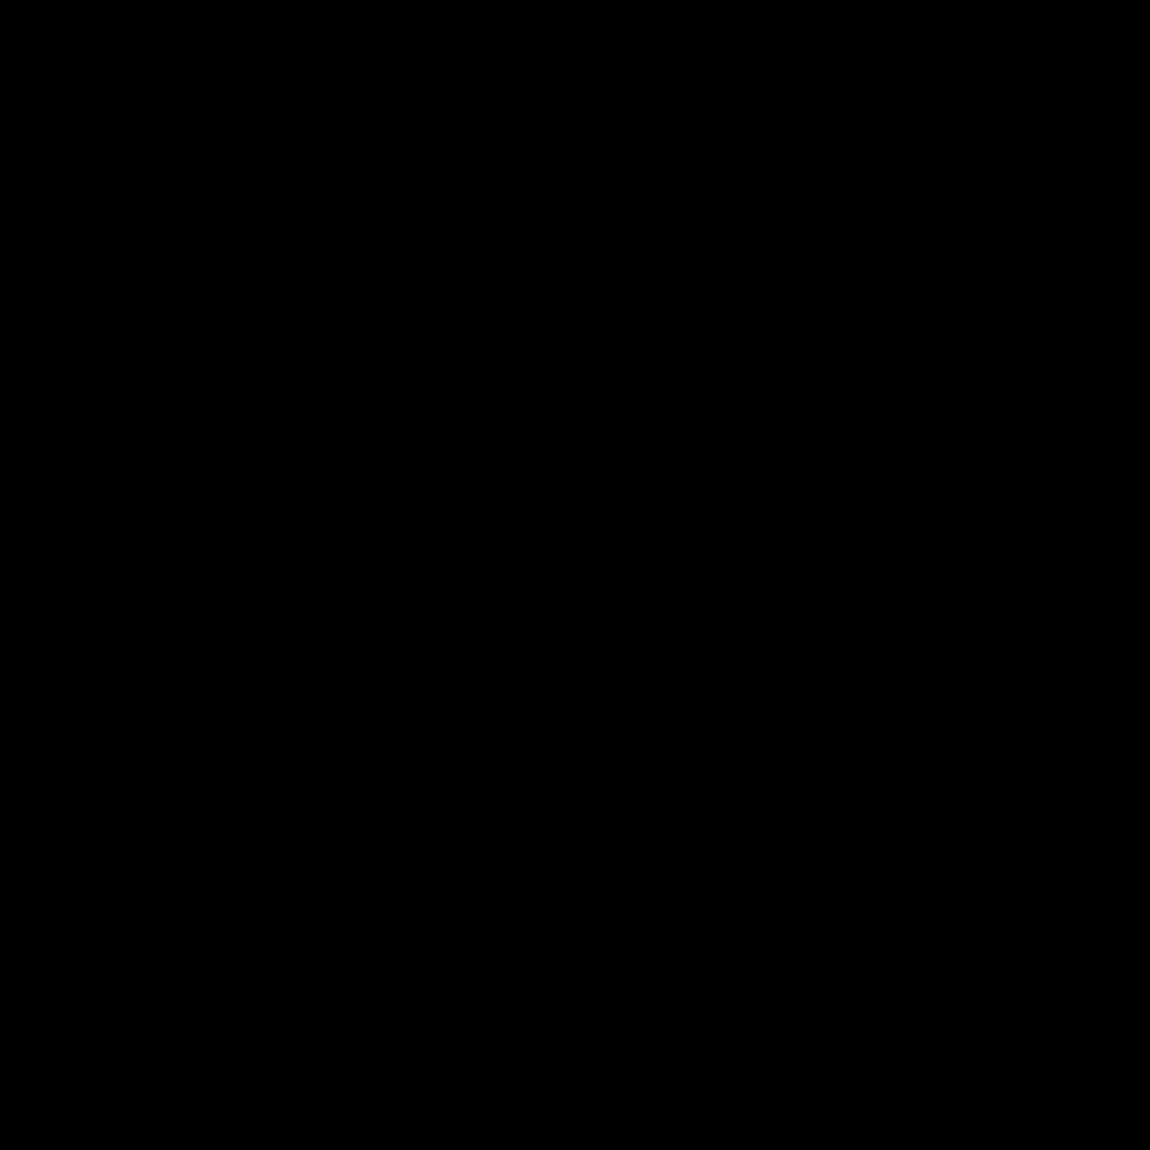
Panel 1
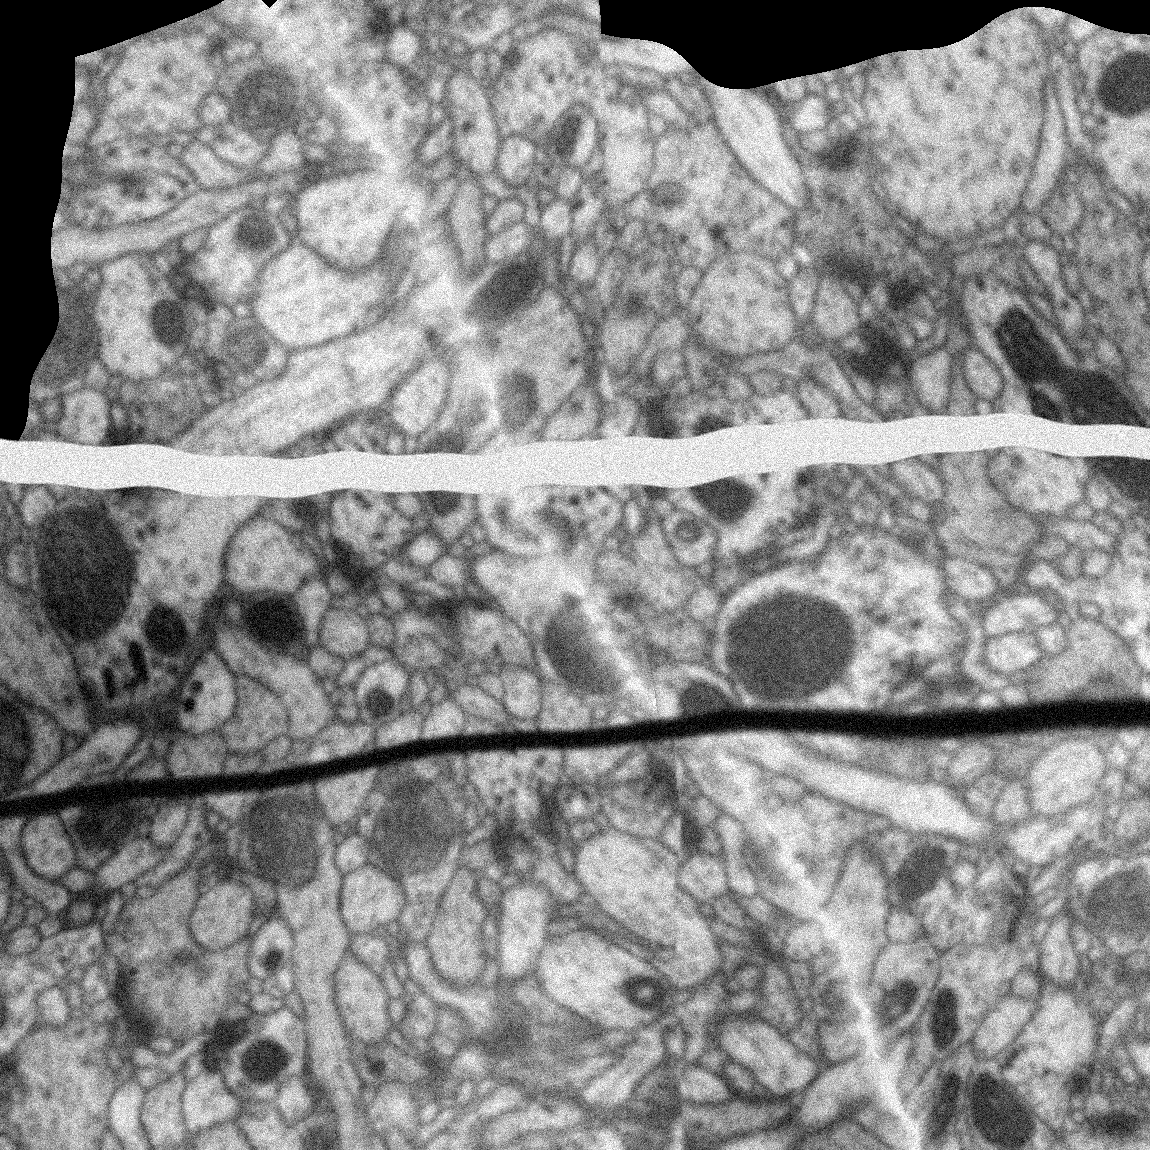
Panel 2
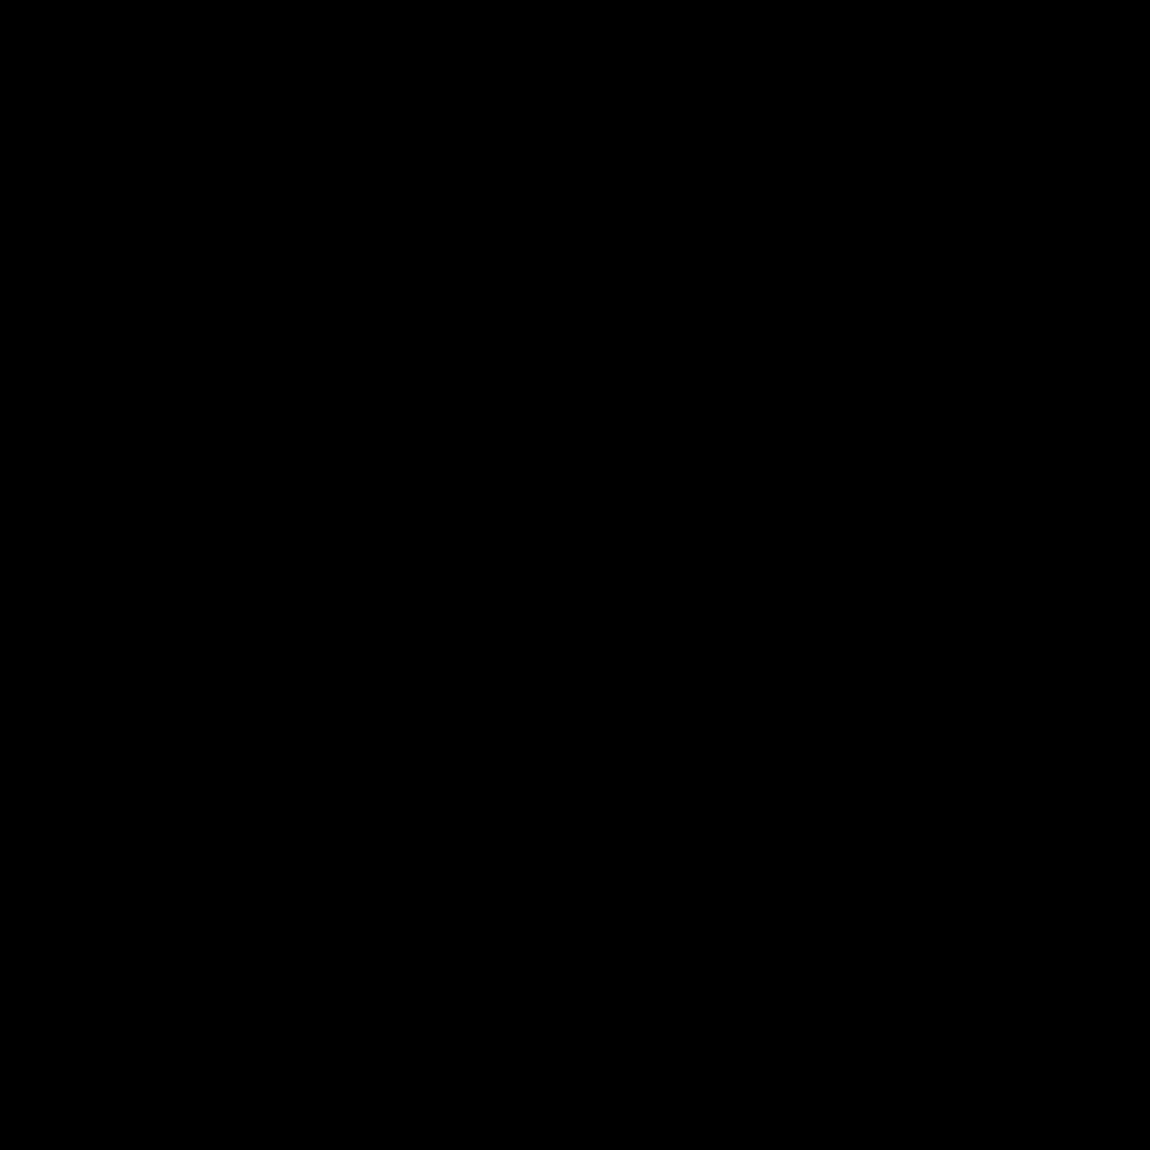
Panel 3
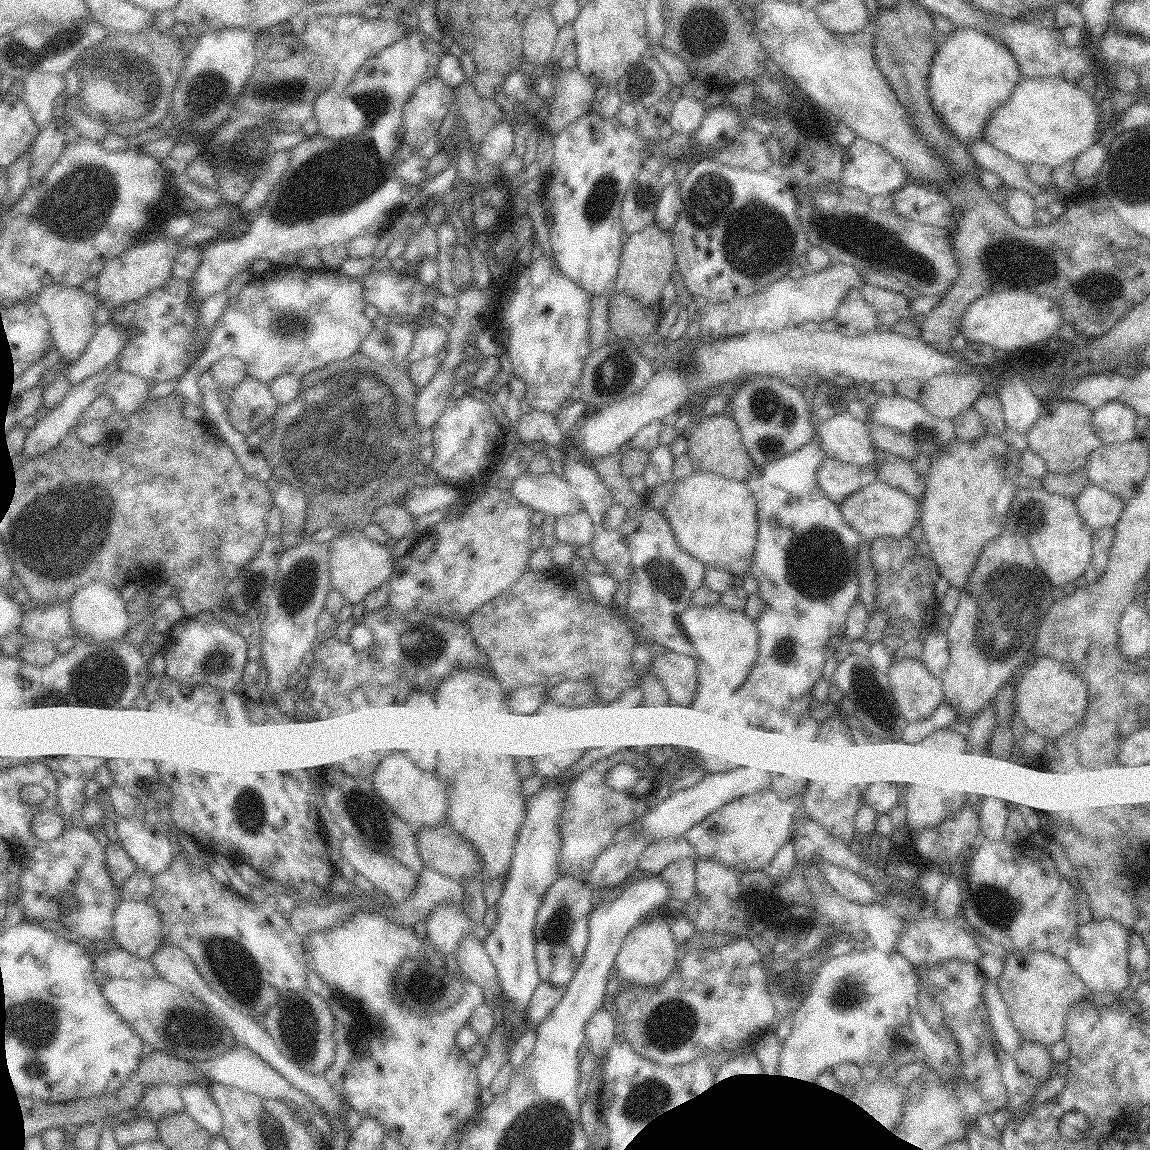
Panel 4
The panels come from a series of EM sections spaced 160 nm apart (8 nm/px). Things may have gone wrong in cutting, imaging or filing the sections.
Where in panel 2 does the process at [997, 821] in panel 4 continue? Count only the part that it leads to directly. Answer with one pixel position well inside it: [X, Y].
[271, 949]

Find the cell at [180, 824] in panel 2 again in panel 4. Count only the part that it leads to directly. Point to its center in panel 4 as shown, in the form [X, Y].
[1135, 639]

